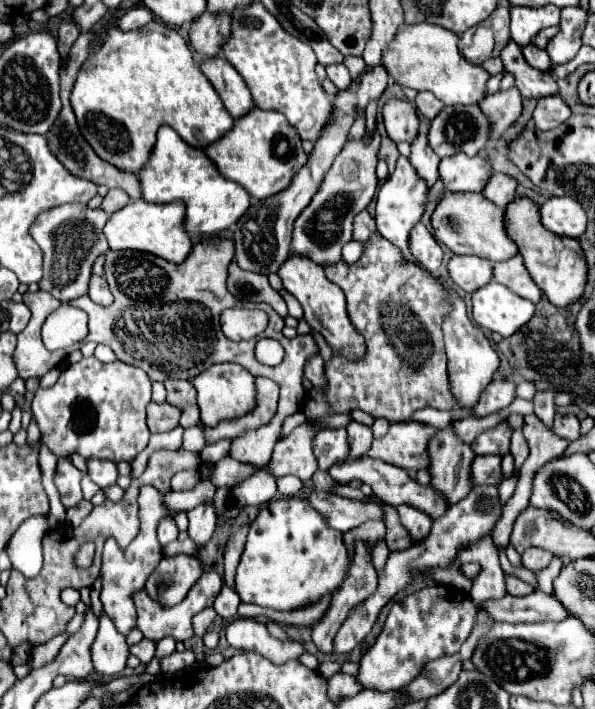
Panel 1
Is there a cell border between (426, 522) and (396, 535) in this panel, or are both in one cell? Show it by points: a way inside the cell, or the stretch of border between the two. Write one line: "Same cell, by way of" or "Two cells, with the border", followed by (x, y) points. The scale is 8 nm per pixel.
Two cells, with the border (397, 508), (401, 520), (401, 525), (405, 527), (405, 529), (408, 531), (410, 542), (414, 542)

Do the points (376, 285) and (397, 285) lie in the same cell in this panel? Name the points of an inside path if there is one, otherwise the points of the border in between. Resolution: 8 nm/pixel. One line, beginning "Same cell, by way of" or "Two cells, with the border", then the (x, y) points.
Same cell, by way of (386, 287)

